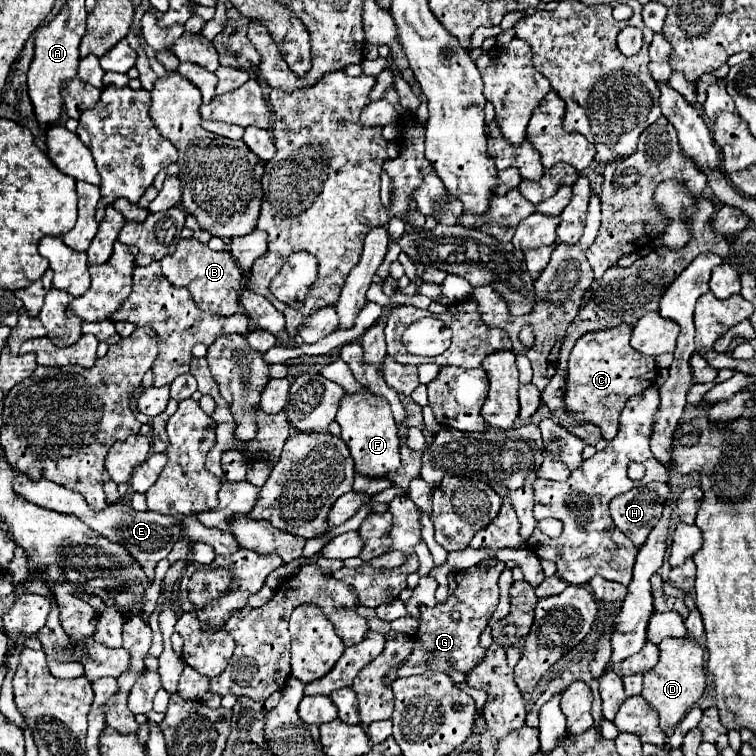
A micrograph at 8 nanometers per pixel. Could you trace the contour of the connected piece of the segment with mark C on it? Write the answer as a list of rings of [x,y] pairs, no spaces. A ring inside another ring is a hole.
[[[620,323],[618,327],[584,333],[570,351],[568,379],[564,403],[568,411],[582,413],[584,419],[596,423],[602,429],[604,439],[612,439],[618,433],[618,417],[624,409],[624,401],[652,387],[656,381],[654,357],[638,353],[630,345],[632,325]]]

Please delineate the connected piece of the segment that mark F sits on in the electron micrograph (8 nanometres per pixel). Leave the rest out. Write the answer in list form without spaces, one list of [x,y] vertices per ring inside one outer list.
[[[368,391],[346,395],[340,403],[336,421],[342,427],[340,437],[350,449],[350,455],[356,465],[356,473],[372,479],[382,479],[390,471],[396,471],[400,467],[398,427],[392,419],[392,411],[388,409],[388,401],[380,401],[380,397],[372,397],[372,393]]]

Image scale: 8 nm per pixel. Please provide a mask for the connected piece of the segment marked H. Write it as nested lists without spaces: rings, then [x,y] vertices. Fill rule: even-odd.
[[[650,483],[634,487],[610,501],[610,515],[614,525],[636,545],[642,547],[650,529],[662,517],[670,495],[668,483]]]

